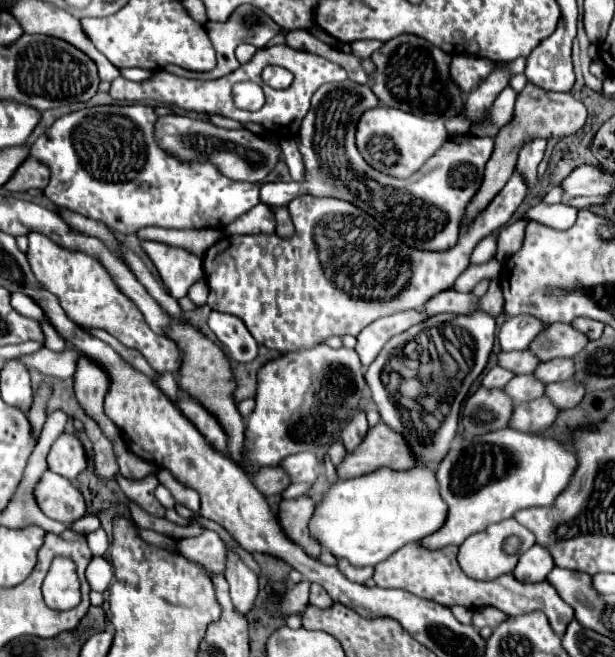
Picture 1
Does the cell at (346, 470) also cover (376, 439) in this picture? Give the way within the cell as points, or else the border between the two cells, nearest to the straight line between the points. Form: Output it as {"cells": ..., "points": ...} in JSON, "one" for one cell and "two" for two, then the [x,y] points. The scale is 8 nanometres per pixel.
{"cells":"one","points":[[361,458]]}

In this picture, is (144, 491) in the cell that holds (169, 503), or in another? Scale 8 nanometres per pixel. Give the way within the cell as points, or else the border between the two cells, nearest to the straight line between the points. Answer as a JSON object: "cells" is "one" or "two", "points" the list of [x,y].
{"cells":"two","points":[[159,483],[159,485],[155,489],[154,495],[156,499],[158,499],[159,503],[167,510]]}

